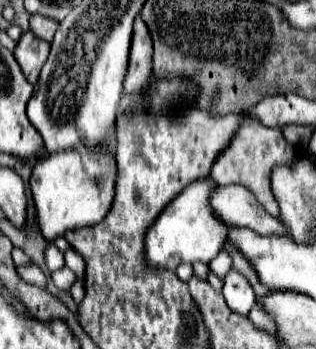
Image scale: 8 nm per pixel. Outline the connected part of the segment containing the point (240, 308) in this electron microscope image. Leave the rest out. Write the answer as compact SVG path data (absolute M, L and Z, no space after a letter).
M234 268L226 274L224 278L224 288L222 288L222 294L224 294L224 300L228 304L228 308L236 314L248 314L250 308L254 306L256 302L256 296L254 296L254 288L248 284L248 280L236 272Z

